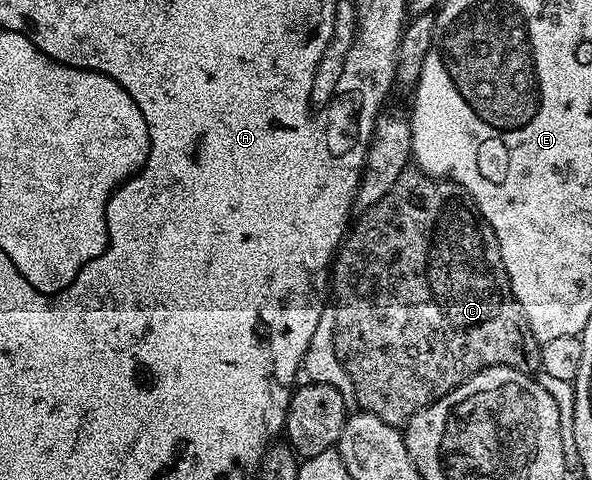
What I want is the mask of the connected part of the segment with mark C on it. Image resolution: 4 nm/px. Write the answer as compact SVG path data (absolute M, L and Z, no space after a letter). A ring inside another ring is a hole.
M408 167L392 183L392 191L384 195L372 207L361 210L358 222L353 222L352 228L345 234L344 240L332 262L332 297L334 302L334 346L340 363L344 363L344 371L348 371L348 379L352 379L354 388L353 400L358 401L359 410L384 419L384 423L395 427L405 426L412 415L428 407L436 399L448 395L461 381L474 373L493 365L503 365L519 369L521 373L536 374L541 370L540 351L542 346L526 326L526 316L514 298L510 286L510 277L504 267L504 259L500 255L500 247L496 243L496 235L492 227L479 215L473 201L467 197L455 181L443 181L440 177L430 177L417 167Z

